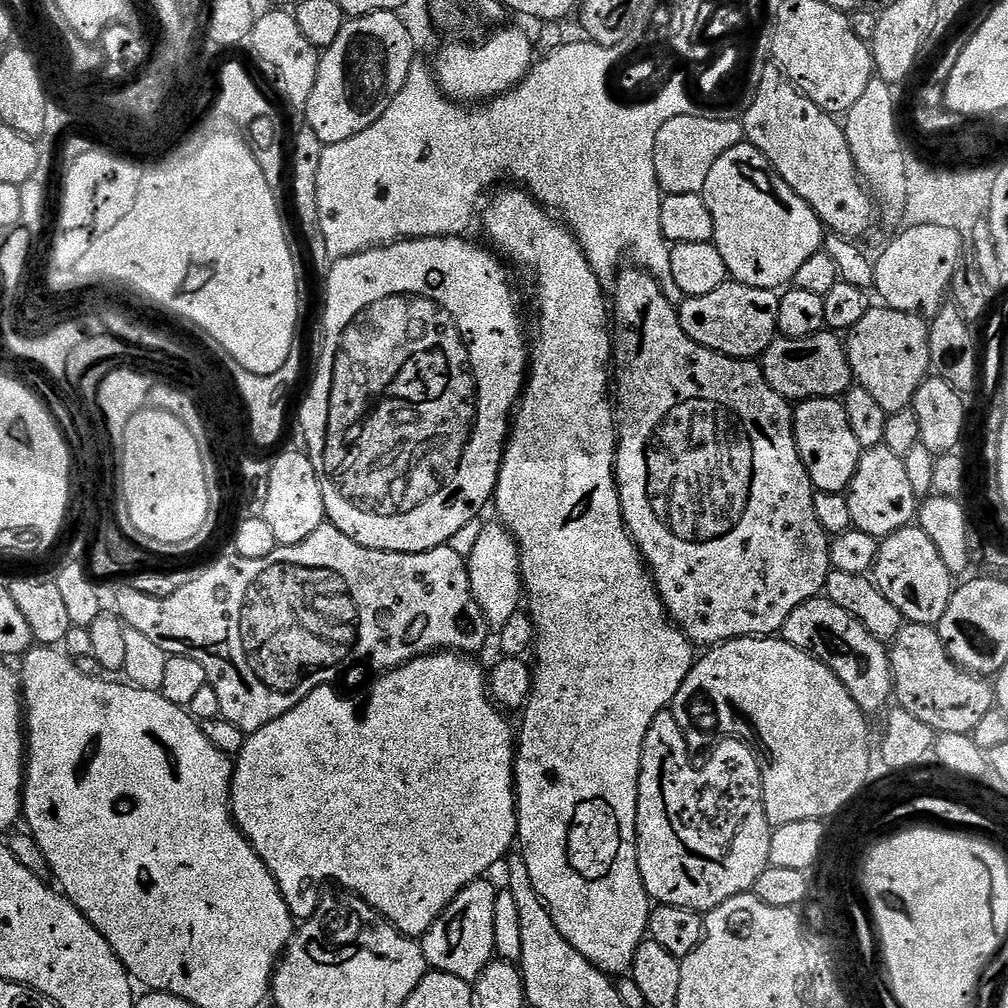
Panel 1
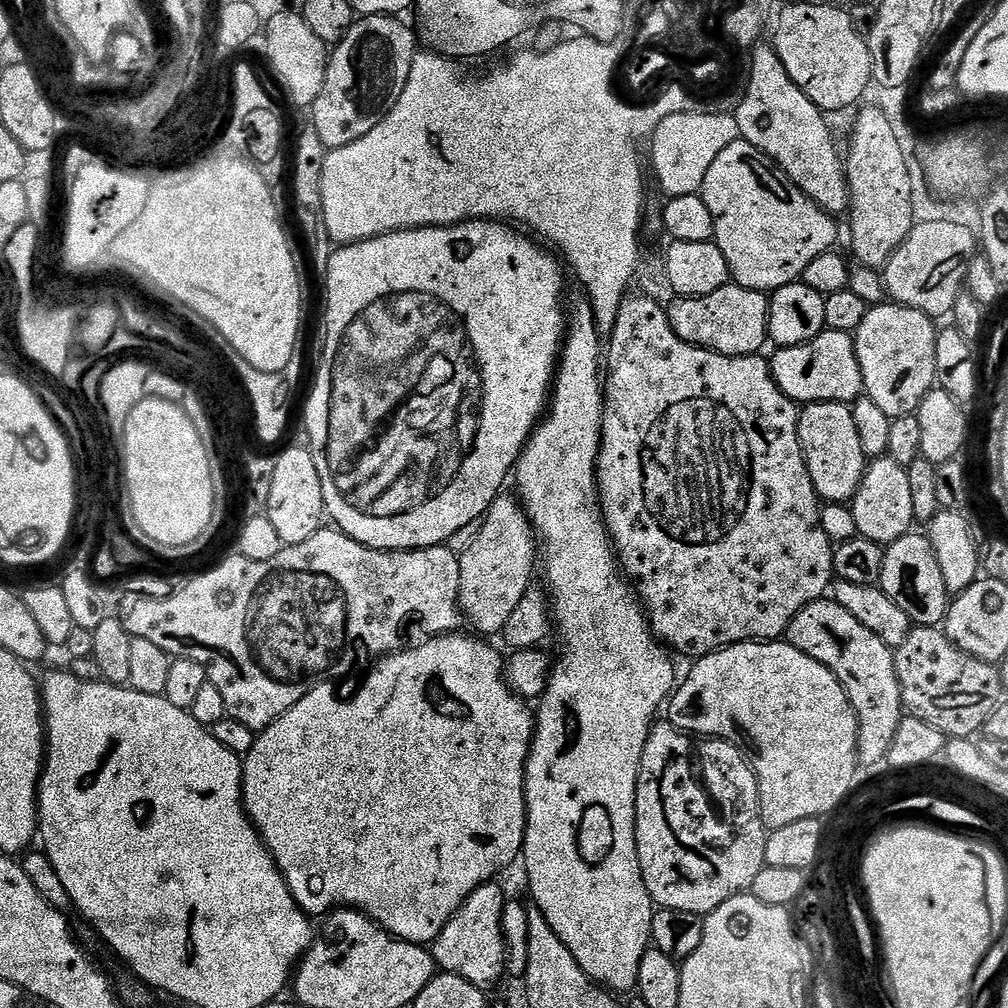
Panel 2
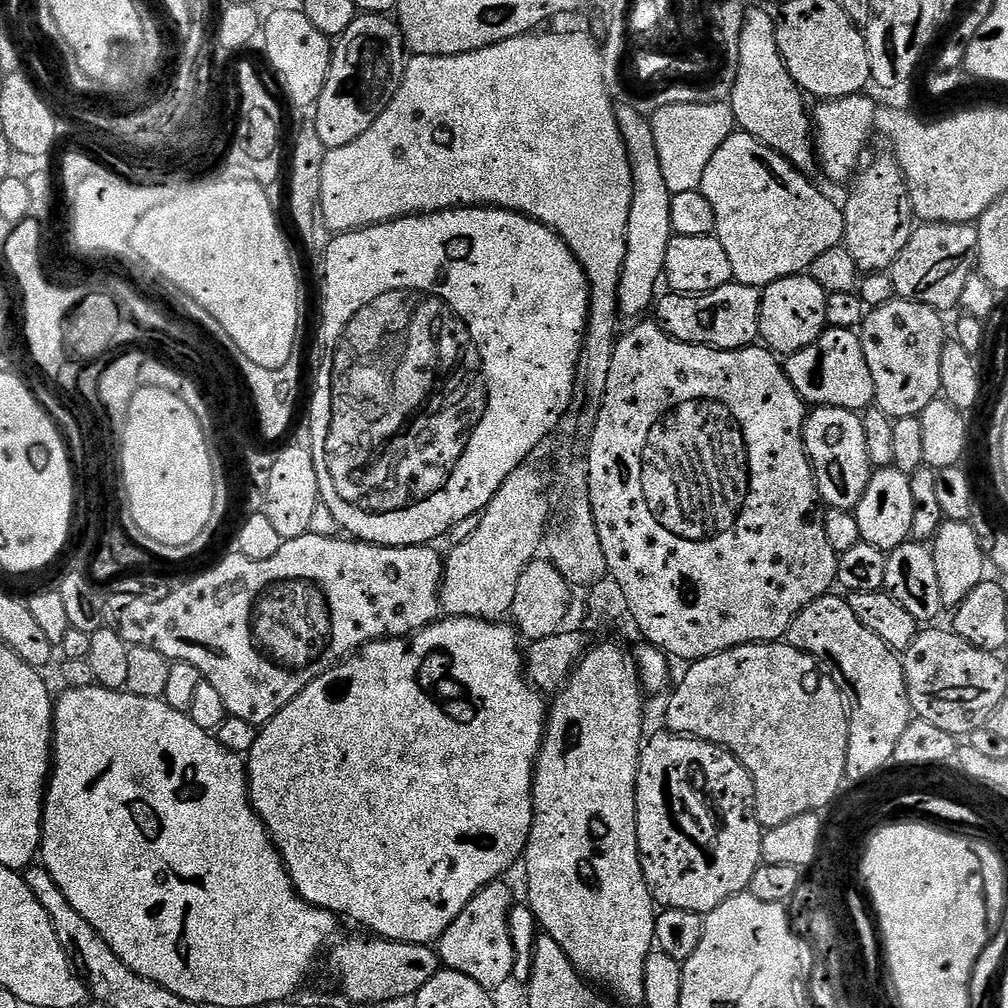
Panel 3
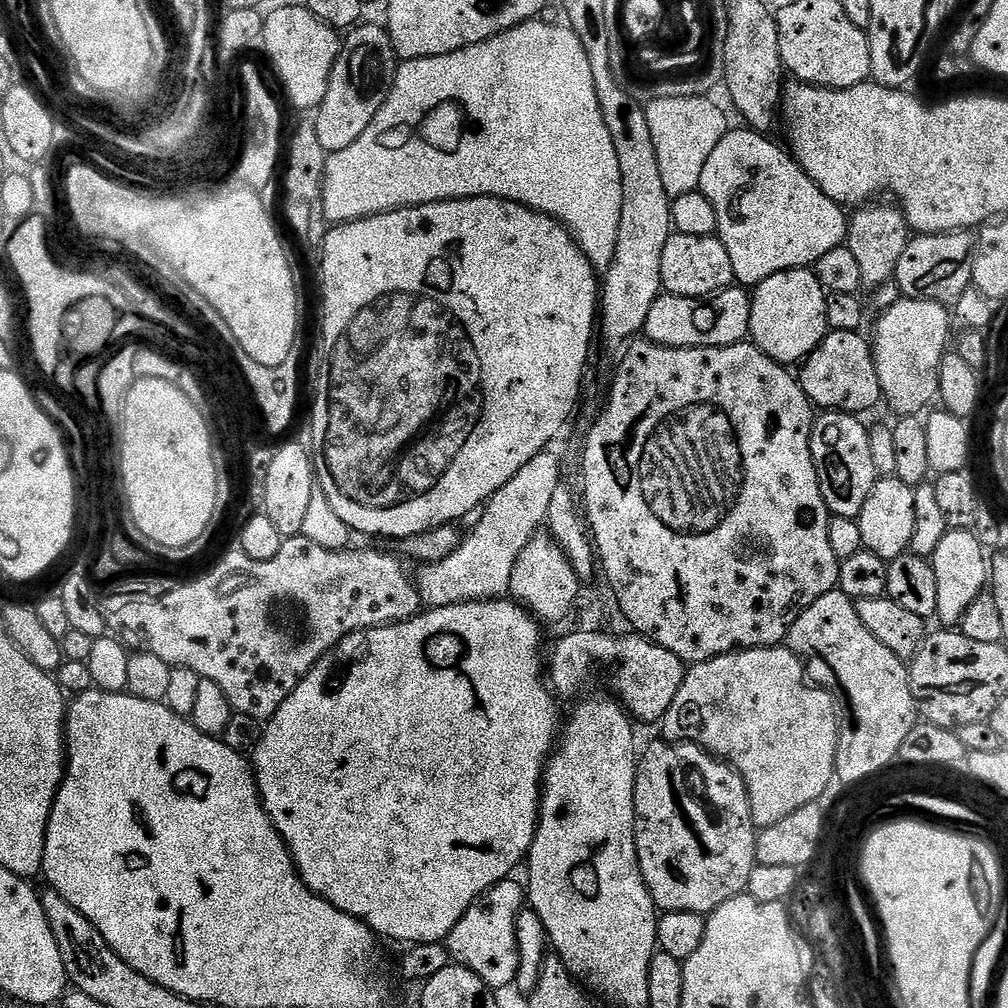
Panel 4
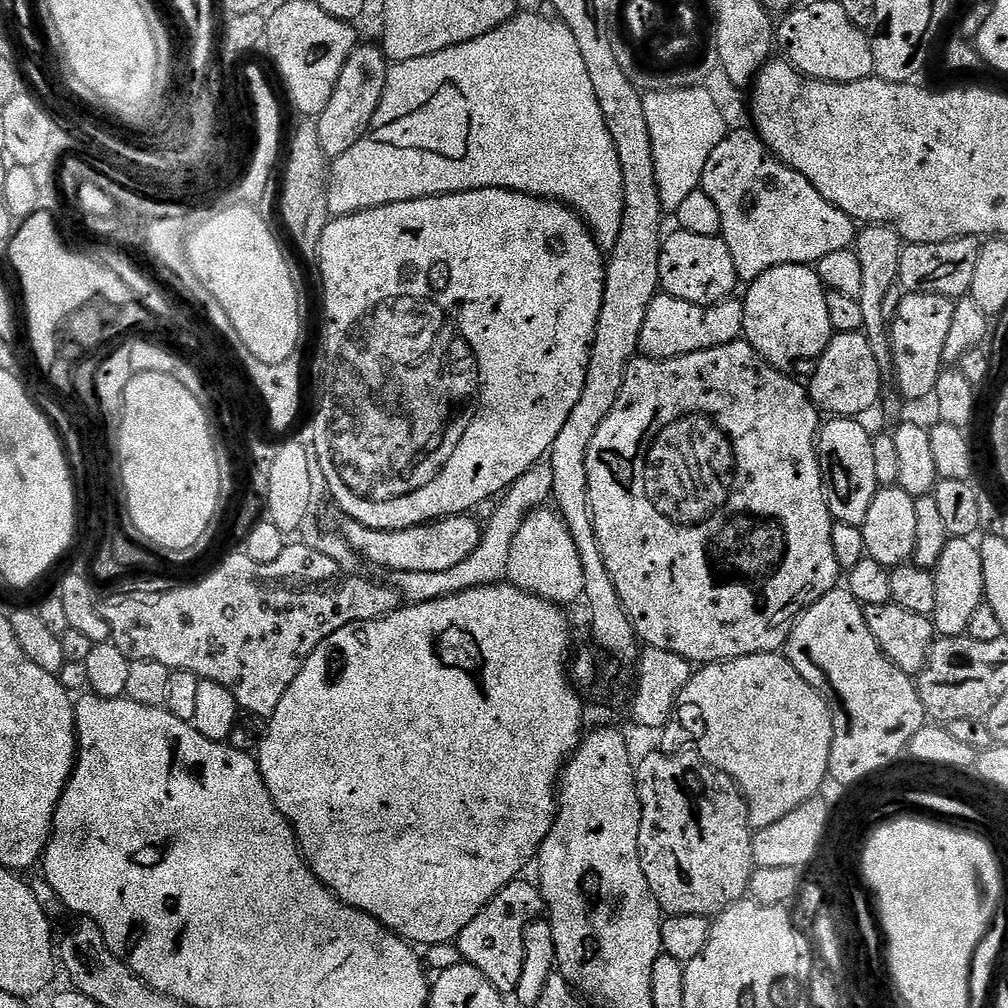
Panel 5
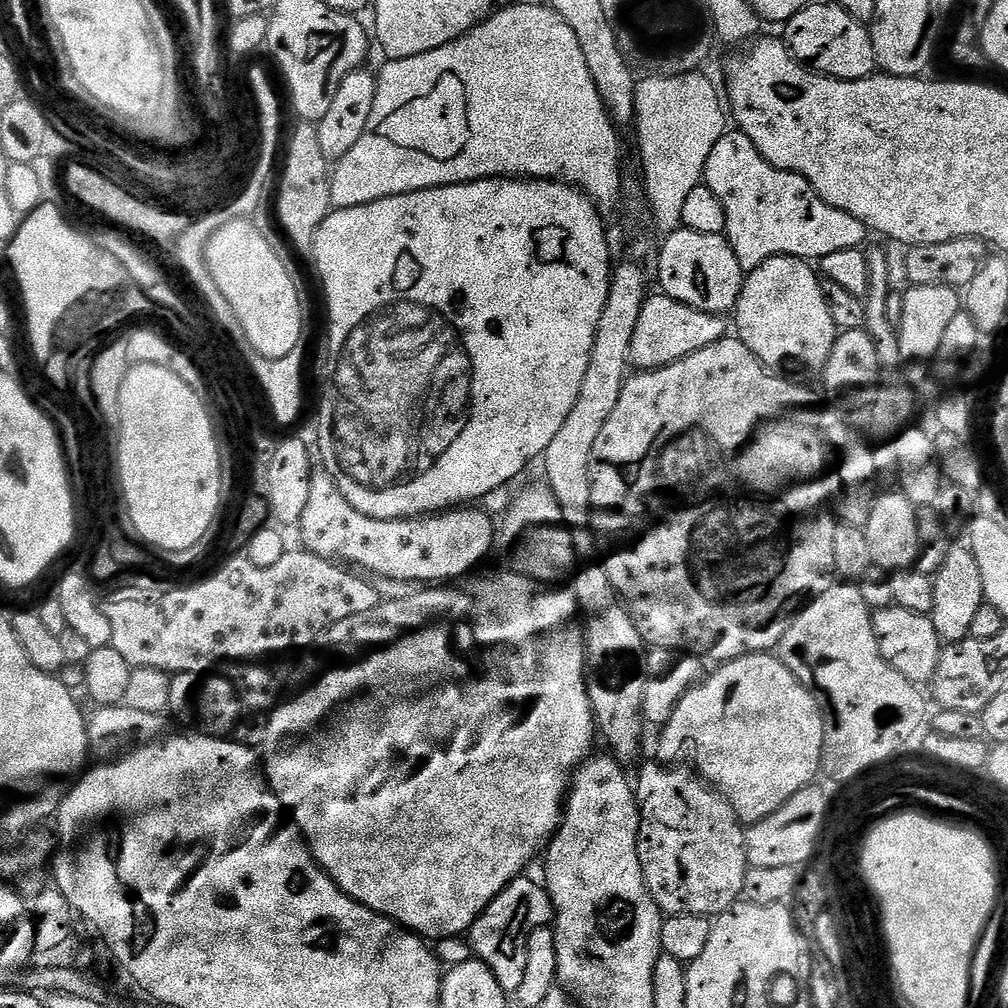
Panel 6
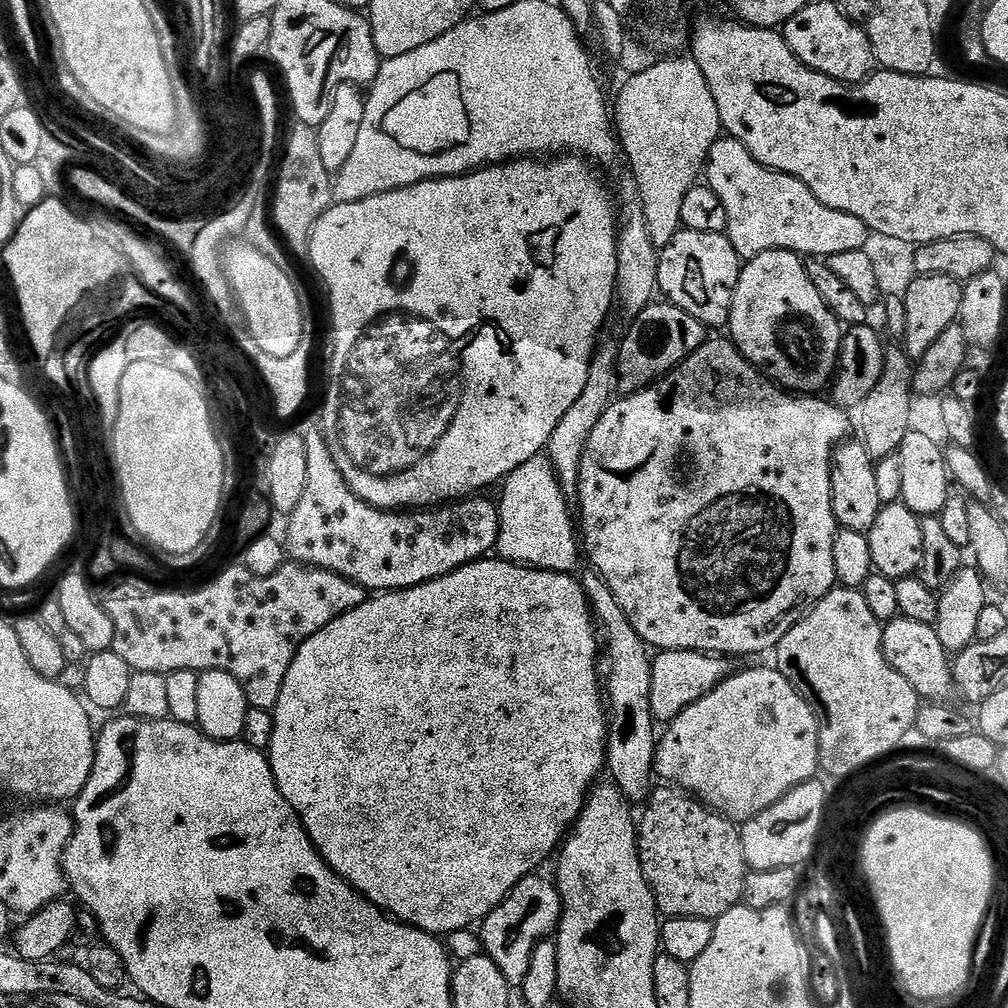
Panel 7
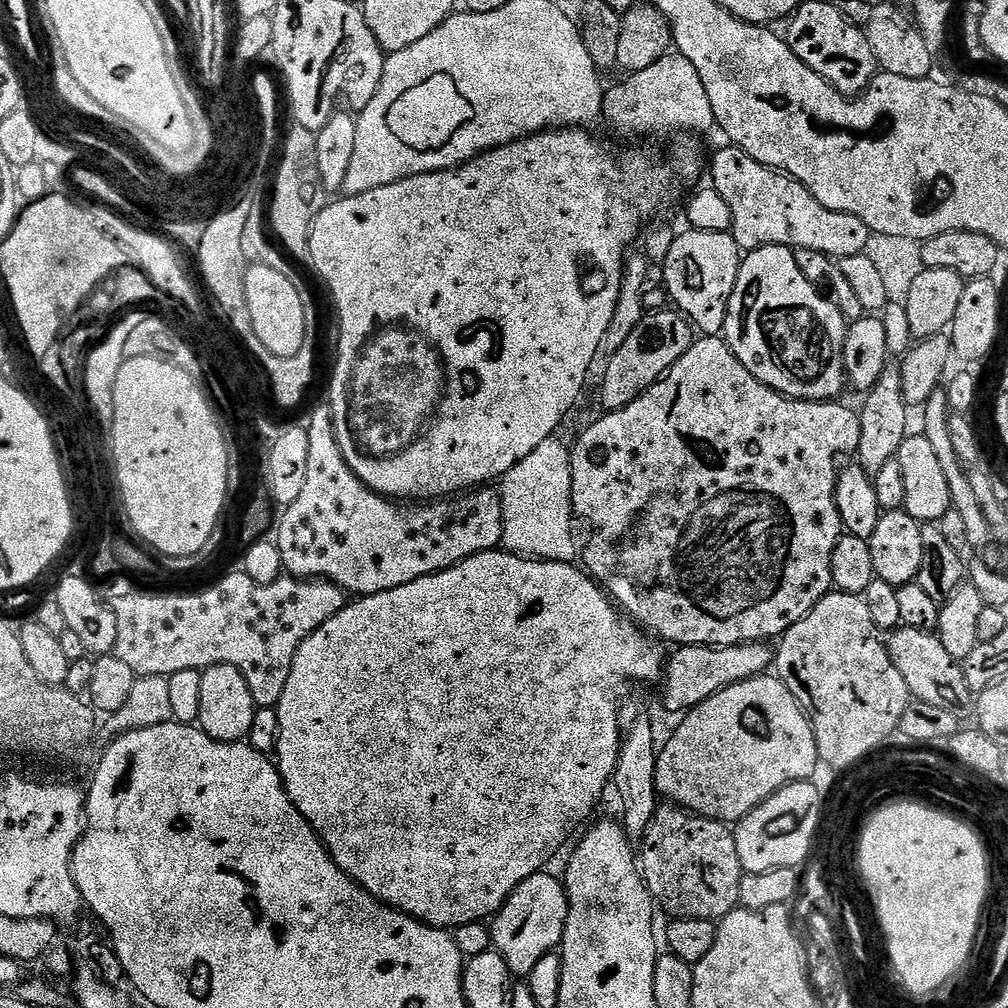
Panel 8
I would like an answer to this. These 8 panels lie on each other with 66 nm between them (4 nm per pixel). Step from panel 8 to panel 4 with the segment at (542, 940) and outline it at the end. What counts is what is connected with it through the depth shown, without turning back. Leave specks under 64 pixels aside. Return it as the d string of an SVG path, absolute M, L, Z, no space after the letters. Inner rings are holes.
M509 878L498 882L490 891L485 892L479 900L476 900L470 910L454 926L454 930L448 936L446 947L448 955L457 964L468 968L482 982L486 982L489 988L501 990L511 989L516 982L518 974L518 918L526 908L526 888L516 878Z

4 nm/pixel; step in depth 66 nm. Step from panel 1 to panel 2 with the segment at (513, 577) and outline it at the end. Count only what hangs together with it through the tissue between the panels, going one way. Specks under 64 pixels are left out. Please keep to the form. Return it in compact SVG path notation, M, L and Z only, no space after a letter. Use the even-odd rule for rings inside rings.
M496 497L483 517L483 526L468 549L462 552L459 566L461 613L472 622L479 635L499 635L531 587L534 556L538 554L534 529L515 497Z

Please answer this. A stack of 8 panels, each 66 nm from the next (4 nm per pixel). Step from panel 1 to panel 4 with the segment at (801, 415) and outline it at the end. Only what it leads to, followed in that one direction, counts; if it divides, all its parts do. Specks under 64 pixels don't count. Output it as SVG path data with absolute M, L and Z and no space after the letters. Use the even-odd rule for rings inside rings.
M821 411L815 417L810 438L814 466L828 511L832 516L851 520L862 514L862 506L866 506L866 498L870 498L870 490L874 490L878 479L874 457L870 455L869 429L864 428L860 420L863 419L851 412Z

